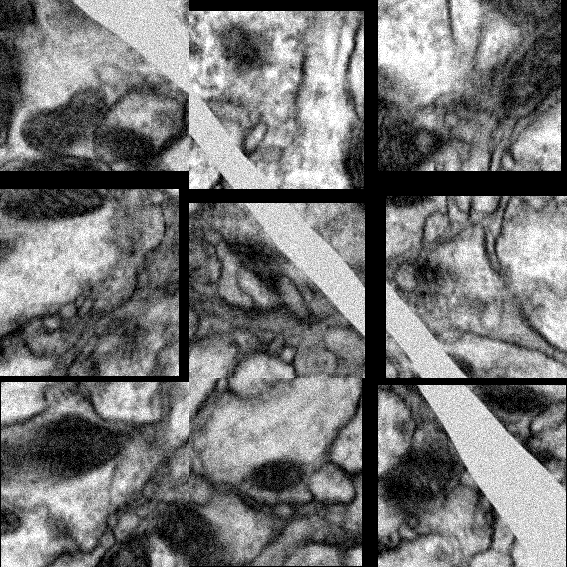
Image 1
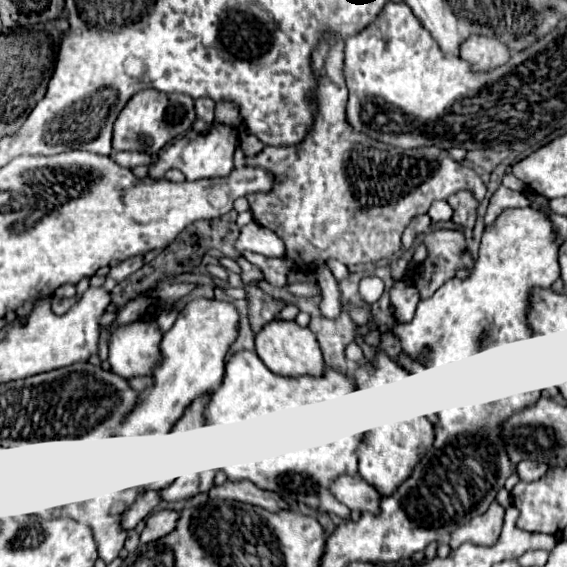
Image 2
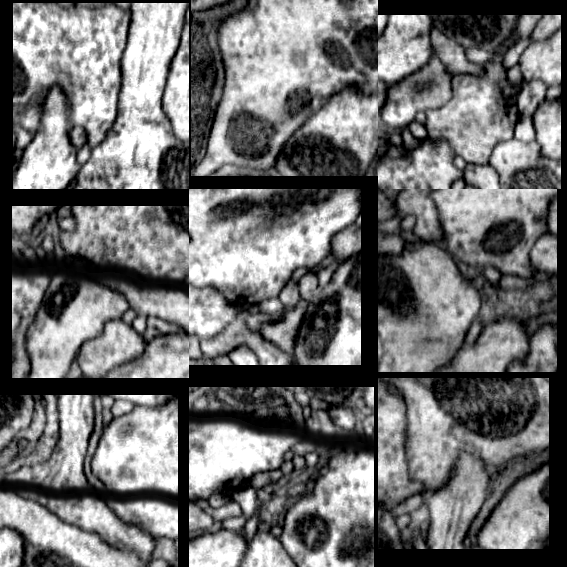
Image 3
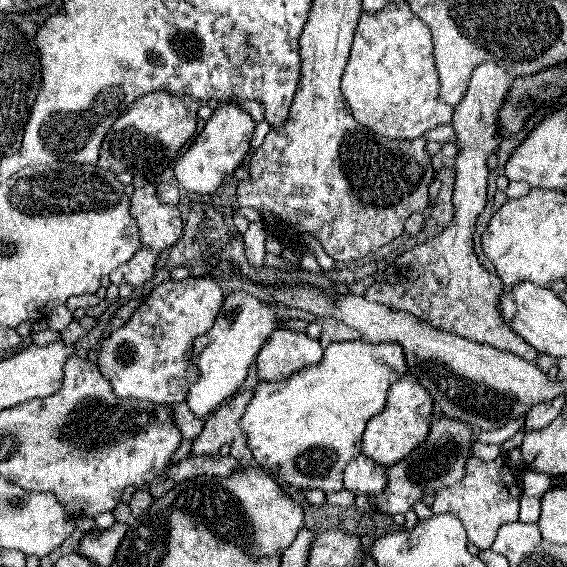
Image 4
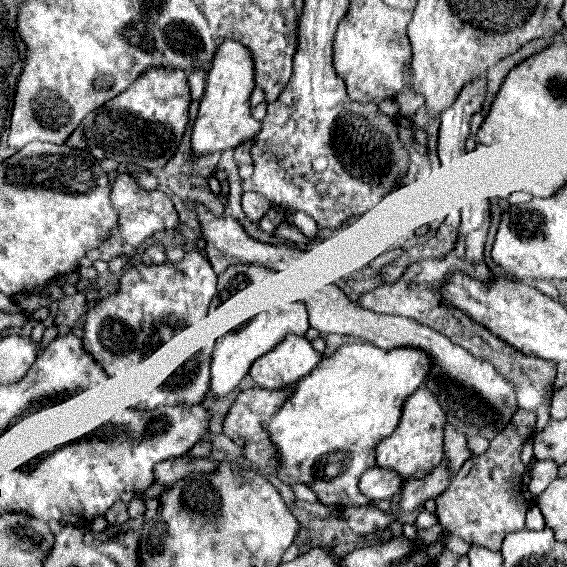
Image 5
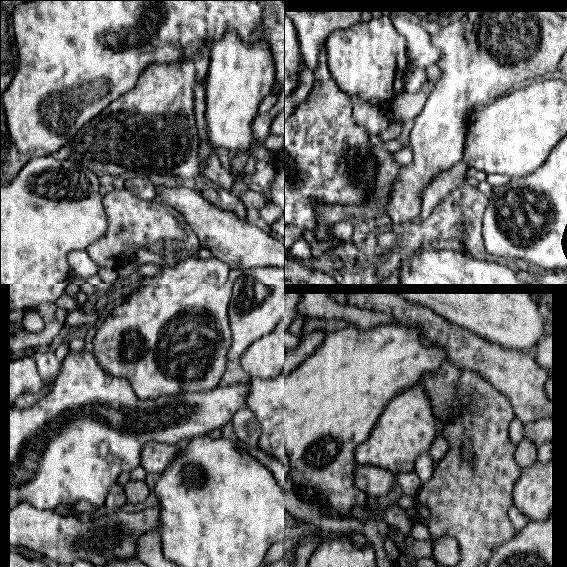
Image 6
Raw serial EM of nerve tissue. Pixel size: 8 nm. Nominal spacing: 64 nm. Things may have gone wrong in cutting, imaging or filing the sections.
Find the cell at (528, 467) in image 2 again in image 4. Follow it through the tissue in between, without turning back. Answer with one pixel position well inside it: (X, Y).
(540, 416)

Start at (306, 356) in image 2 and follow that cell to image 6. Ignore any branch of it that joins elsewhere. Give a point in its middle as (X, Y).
(267, 359)

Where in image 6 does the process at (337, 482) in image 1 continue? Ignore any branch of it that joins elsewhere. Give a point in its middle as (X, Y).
(376, 482)

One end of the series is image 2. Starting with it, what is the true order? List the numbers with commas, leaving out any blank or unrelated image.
2, 1, 4, 3, 5, 6

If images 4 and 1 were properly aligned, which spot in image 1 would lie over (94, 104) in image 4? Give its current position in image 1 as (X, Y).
(72, 104)

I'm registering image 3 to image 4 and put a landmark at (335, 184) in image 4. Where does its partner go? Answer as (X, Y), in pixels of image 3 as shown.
(156, 219)

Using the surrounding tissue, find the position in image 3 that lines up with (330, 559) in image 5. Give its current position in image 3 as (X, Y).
(505, 335)

